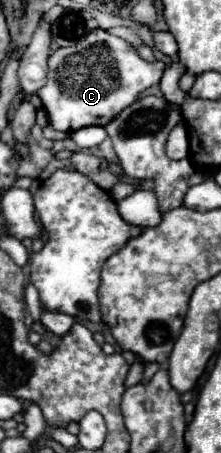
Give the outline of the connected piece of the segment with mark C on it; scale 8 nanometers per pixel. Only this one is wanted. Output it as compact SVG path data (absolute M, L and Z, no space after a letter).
M97 28L75 46L59 48L49 56L47 84L37 96L41 98L49 124L55 130L75 132L85 126L105 126L123 108L131 106L143 90L159 84L163 70L165 64L161 60L147 62L129 42Z

